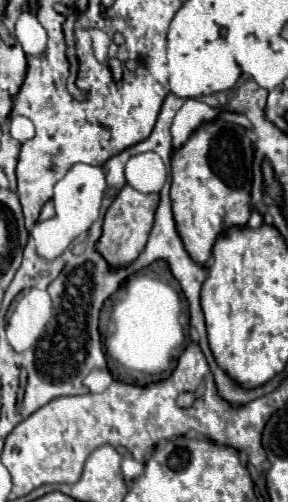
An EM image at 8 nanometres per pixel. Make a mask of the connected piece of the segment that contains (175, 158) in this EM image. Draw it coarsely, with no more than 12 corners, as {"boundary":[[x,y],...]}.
{"boundary":[[220,118],[172,154],[190,258],[250,218],[252,136]]}

